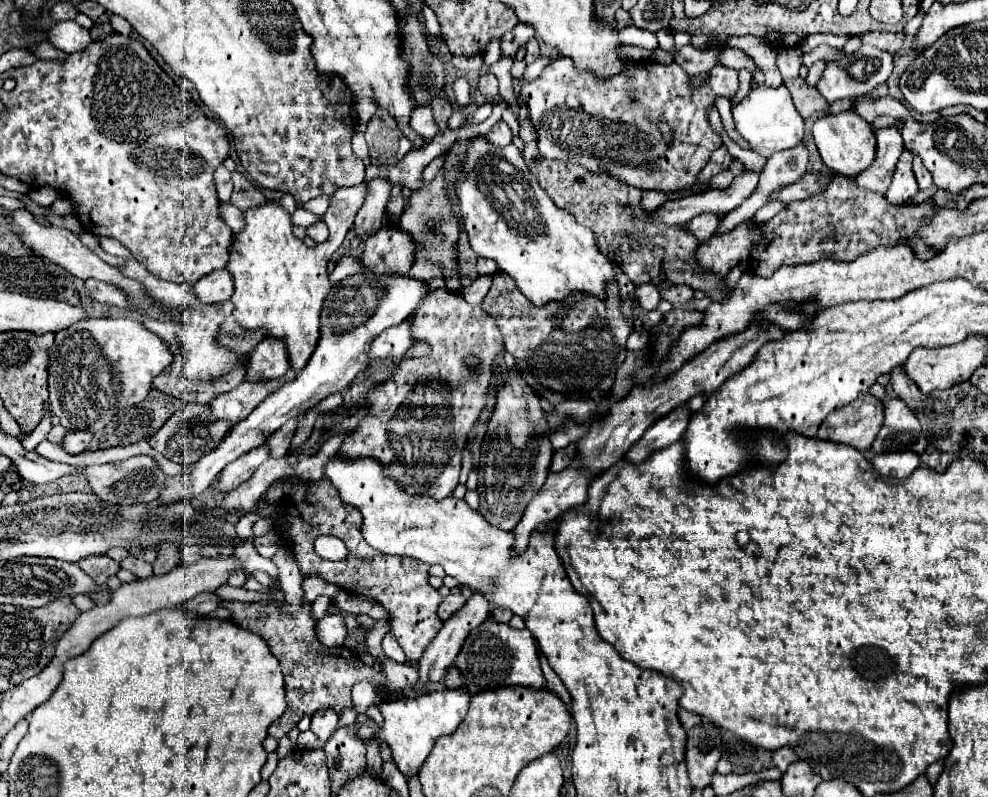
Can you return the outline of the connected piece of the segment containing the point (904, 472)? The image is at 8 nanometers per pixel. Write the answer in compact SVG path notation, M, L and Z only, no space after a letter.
M881 453L873 455L871 463L875 465L877 473L885 477L897 477L897 479L907 479L917 467L919 467L919 455L917 453Z

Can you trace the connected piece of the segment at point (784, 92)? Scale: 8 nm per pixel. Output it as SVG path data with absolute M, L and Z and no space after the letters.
M753 85L749 95L745 99L741 99L737 105L733 105L731 115L735 121L737 133L749 143L749 147L753 151L763 155L765 159L769 159L777 151L799 145L803 139L803 129L805 129L803 117L795 109L791 93L785 85L781 85L777 89L771 89L767 85Z

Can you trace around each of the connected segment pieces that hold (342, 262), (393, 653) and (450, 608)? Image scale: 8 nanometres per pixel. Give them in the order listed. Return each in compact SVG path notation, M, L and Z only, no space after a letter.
M343 257L343 259L339 259L339 263L335 265L335 269L331 273L331 283L337 285L337 281L343 281L345 277L355 275L357 271L361 271L359 259L355 259L355 257Z
M387 633L387 635L383 637L383 653L385 653L389 659L397 661L397 663L403 663L403 661L405 661L405 653L401 651L397 639L393 639L391 633Z
M447 595L445 599L443 599L443 603L439 605L439 617L443 619L443 621L447 621L455 611L459 611L463 605L465 605L465 597L463 595Z

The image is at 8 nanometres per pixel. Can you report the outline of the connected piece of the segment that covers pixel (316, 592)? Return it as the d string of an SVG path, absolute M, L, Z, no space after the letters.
M303 577L303 581L301 581L301 589L305 591L305 595L307 595L307 601L309 603L313 603L319 595L327 595L327 597L335 597L341 589L337 589L335 585L329 585L329 583L325 583L323 579L319 579L319 577Z

